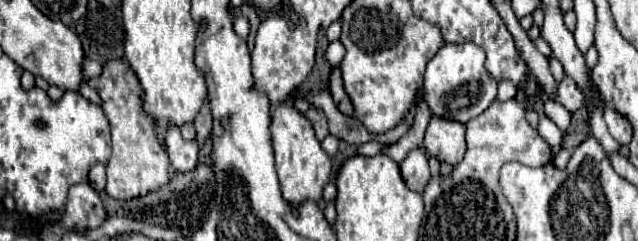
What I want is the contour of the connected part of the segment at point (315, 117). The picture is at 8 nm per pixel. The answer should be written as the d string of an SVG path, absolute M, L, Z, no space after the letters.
M309 108L305 112L305 118L311 122L311 126L313 126L313 130L315 130L315 134L317 134L319 140L323 140L329 134L329 130L327 130L327 118L325 118L325 114L323 114L321 108Z

